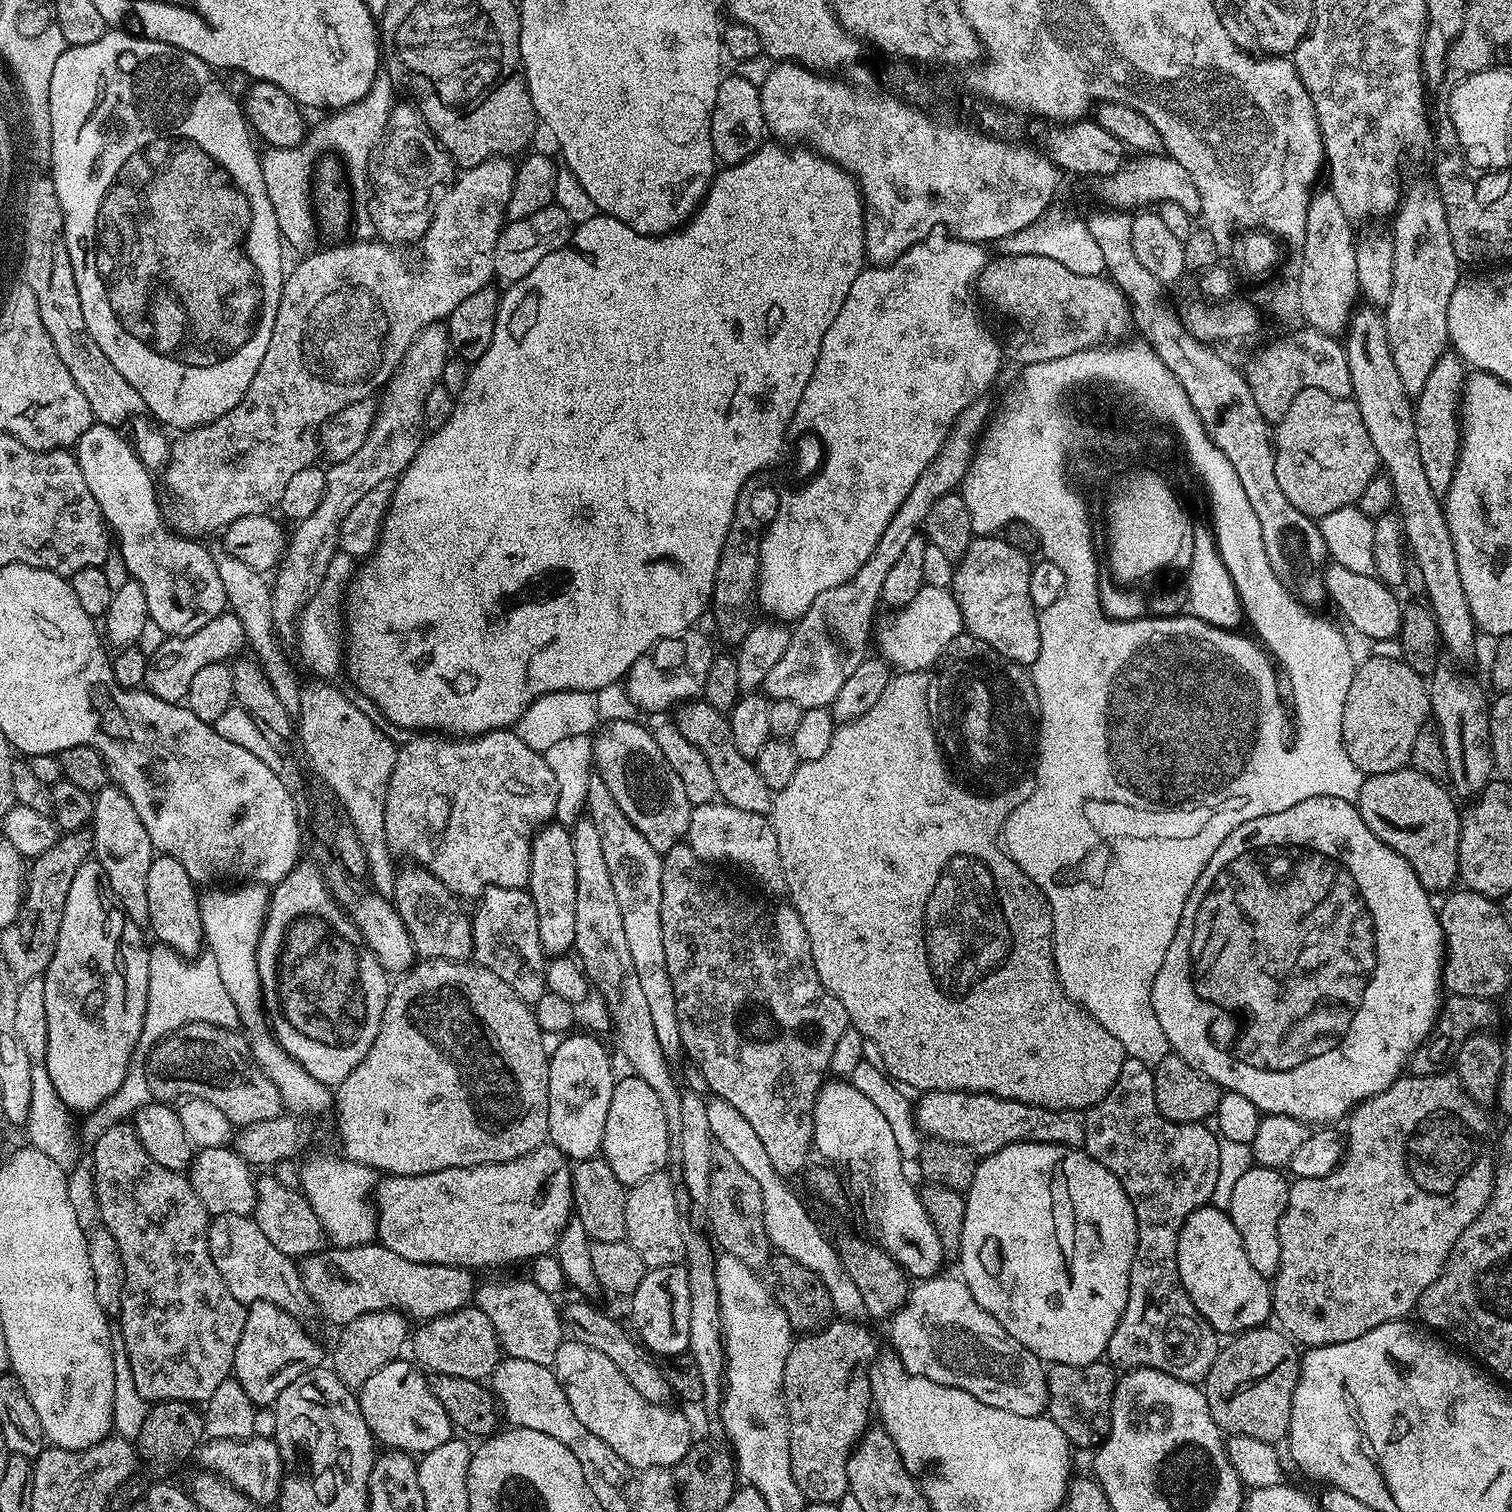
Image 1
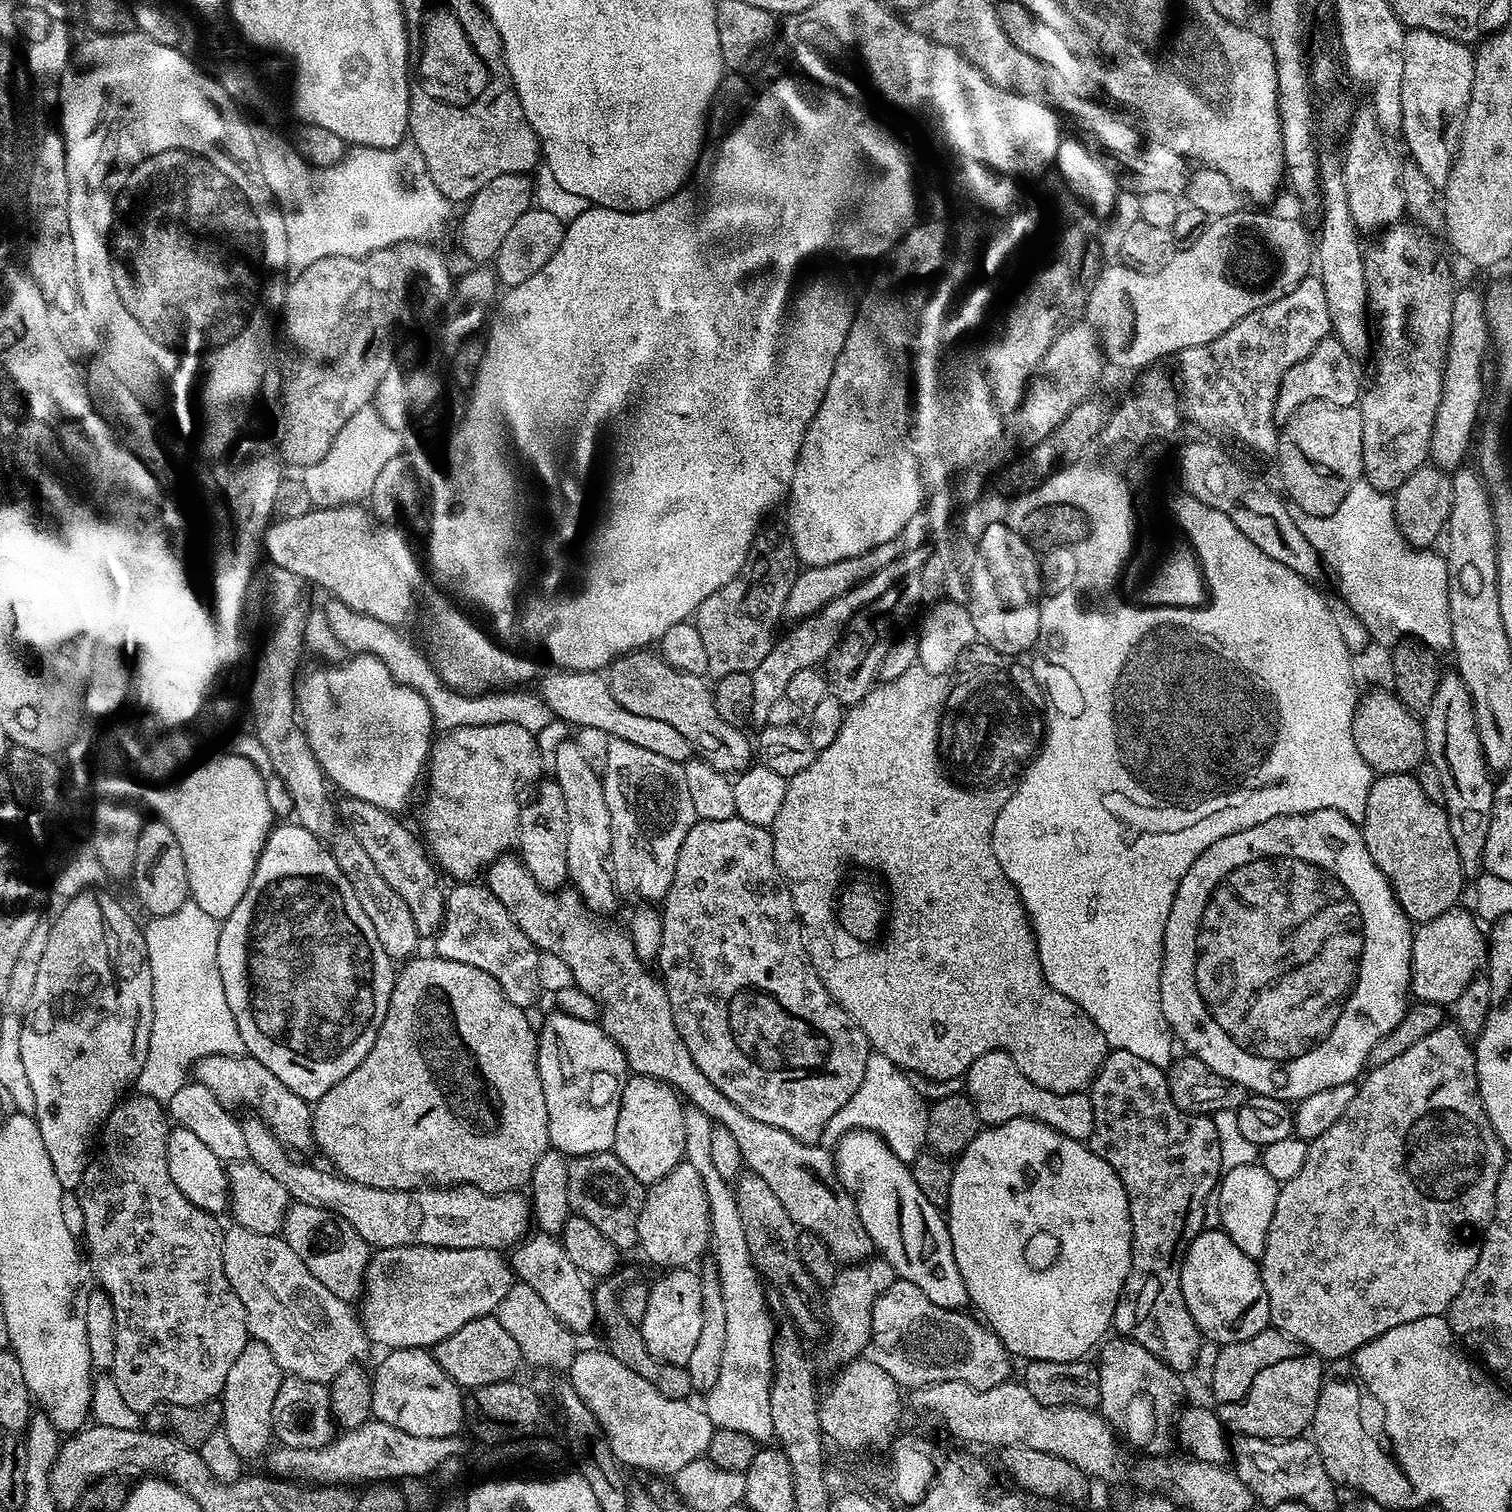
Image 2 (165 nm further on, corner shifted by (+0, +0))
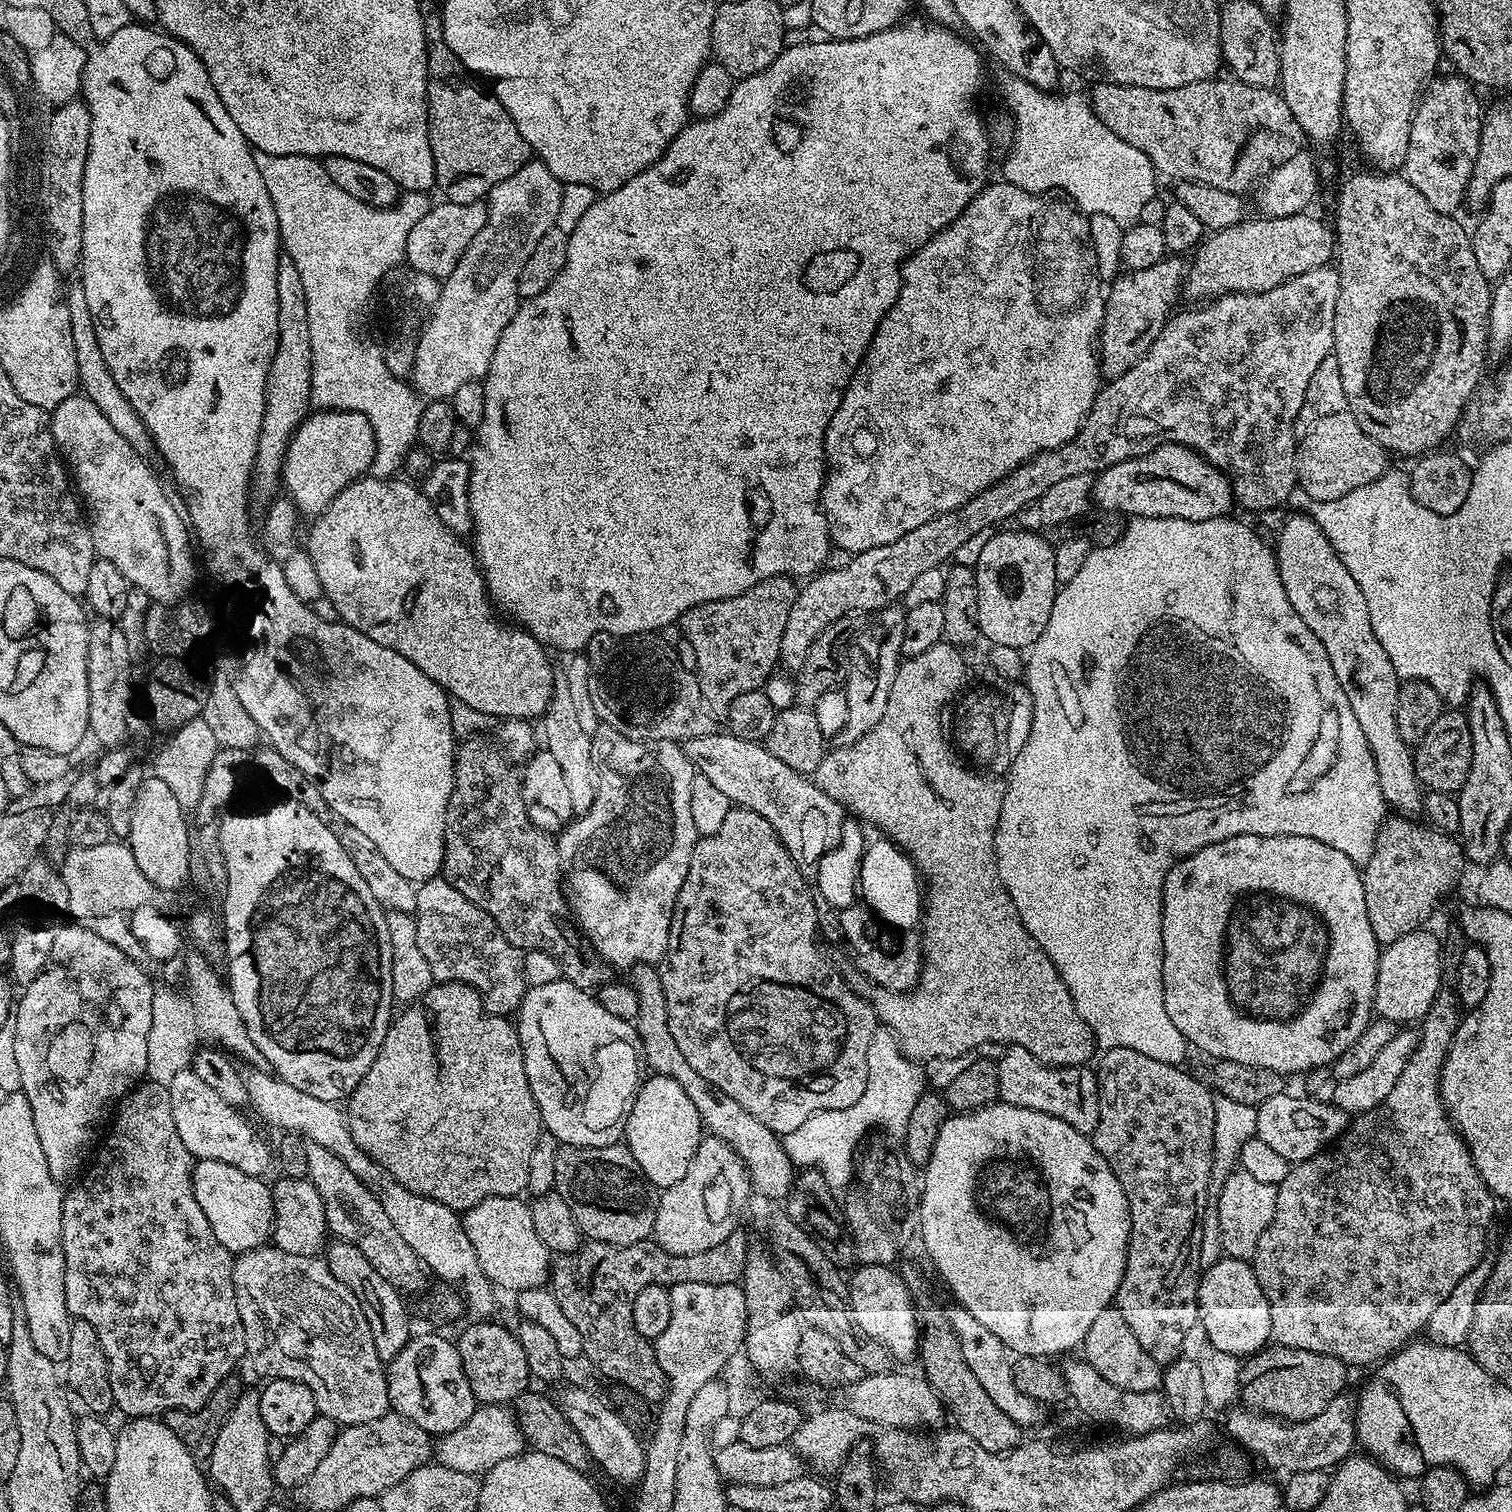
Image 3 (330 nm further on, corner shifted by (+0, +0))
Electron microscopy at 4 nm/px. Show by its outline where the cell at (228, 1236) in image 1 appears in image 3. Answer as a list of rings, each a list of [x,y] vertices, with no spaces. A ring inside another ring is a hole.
[[[265,1246],[239,1253],[232,1265],[232,1277],[234,1278],[234,1294],[238,1298],[238,1314],[242,1318],[246,1360],[247,1363],[252,1363],[264,1375],[264,1378],[302,1382],[314,1394],[317,1413],[335,1421],[338,1426],[374,1422],[374,1418],[382,1418],[390,1411],[386,1364],[378,1358],[378,1350],[374,1346],[374,1334],[370,1330],[370,1322],[366,1322],[364,1306],[358,1298],[354,1298],[354,1294],[350,1294],[346,1286],[342,1286],[342,1282],[338,1282],[338,1278],[334,1278],[334,1274],[330,1274],[327,1263],[323,1259],[302,1254],[286,1254],[286,1250],[281,1248]]]

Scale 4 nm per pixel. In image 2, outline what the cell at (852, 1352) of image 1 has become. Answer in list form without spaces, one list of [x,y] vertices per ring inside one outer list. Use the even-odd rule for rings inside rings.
[[[869,1258],[858,1264],[841,1267],[836,1273],[834,1282],[827,1285],[828,1316],[826,1312],[826,1339],[824,1360],[828,1364],[843,1366],[857,1359],[860,1352],[869,1347],[872,1338],[872,1314],[874,1302],[890,1287],[897,1274],[883,1258]]]

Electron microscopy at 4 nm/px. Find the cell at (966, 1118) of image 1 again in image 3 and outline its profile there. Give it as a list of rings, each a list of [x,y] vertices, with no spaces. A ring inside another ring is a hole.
[[[1013,1044],[1003,1049],[1004,1057],[998,1060],[999,1099],[1010,1106],[1022,1106],[1026,1110],[1038,1110],[1054,1118],[1062,1118],[1066,1126],[1074,1126],[1083,1136],[1091,1137],[1098,1126],[1098,1102],[1100,1091],[1095,1071],[1088,1066],[1051,1068],[1043,1064],[1030,1050]]]

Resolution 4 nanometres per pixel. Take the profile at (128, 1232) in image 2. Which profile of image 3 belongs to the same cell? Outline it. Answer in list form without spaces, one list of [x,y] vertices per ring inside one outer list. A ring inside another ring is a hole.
[[[151,1082],[137,1084],[116,1105],[111,1124],[112,1133],[109,1136],[107,1133],[103,1137],[94,1156],[96,1165],[92,1169],[91,1167],[87,1169],[88,1177],[84,1181],[81,1179],[73,1183],[69,1187],[73,1188],[64,1192],[62,1254],[64,1255],[64,1286],[68,1314],[77,1320],[90,1322],[90,1326],[94,1326],[94,1334],[98,1334],[98,1342],[106,1354],[112,1403],[117,1409],[121,1408],[125,1412],[125,1417],[156,1418],[175,1408],[196,1412],[208,1401],[210,1394],[214,1394],[217,1386],[237,1371],[236,1363],[239,1360],[243,1361],[246,1356],[242,1318],[238,1314],[238,1298],[234,1294],[234,1278],[232,1277],[234,1256],[226,1250],[226,1246],[222,1246],[222,1242],[218,1242],[218,1238],[214,1238],[214,1230],[210,1230],[210,1222],[206,1222],[206,1214],[202,1214],[202,1206],[198,1206],[198,1198],[194,1198],[192,1185],[194,1157],[190,1154],[190,1150],[186,1150],[182,1138],[178,1138],[178,1126],[174,1126],[174,1110],[170,1110],[168,1086]]]

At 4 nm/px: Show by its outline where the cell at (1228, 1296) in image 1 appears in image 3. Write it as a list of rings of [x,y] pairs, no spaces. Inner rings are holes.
[[[1224,1256],[1199,1273],[1196,1286],[1198,1324],[1211,1347],[1228,1355],[1247,1358],[1260,1351],[1273,1339],[1270,1302],[1258,1286],[1256,1272],[1247,1260]]]

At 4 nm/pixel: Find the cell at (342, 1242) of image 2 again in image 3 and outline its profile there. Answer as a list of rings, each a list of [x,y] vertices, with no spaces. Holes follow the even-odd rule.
[[[333,1239],[326,1248],[326,1263],[330,1274],[334,1274],[334,1278],[338,1278],[338,1282],[342,1282],[342,1286],[346,1286],[350,1294],[363,1304],[366,1322],[370,1322],[370,1330],[374,1334],[378,1358],[385,1362],[395,1358],[414,1335],[408,1312],[404,1309],[405,1297],[397,1288],[390,1286],[390,1282],[370,1266],[362,1250],[358,1250],[358,1246],[350,1246],[350,1242]]]

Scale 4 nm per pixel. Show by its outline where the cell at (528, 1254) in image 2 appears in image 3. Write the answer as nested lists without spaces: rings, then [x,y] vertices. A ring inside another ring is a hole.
[[[495,1196],[478,1202],[462,1213],[466,1238],[478,1254],[478,1266],[497,1289],[509,1288],[512,1294],[531,1288],[542,1288],[549,1283],[554,1259],[546,1242],[534,1230],[532,1209],[523,1204],[520,1196]]]

